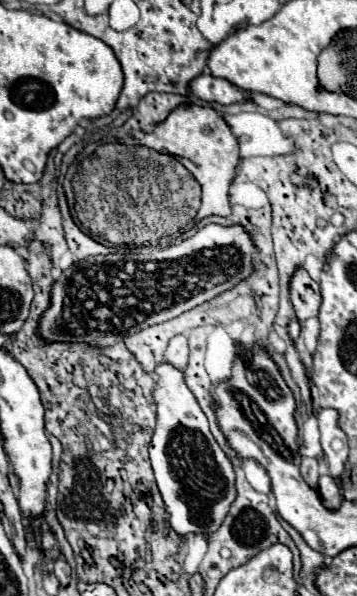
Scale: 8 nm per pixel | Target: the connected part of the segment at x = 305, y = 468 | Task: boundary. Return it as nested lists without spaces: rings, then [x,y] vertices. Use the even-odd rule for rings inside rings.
[[[303,456],[303,460],[301,460],[301,476],[303,476],[313,488],[317,488],[319,470],[317,470],[317,460],[315,460],[315,458]]]

